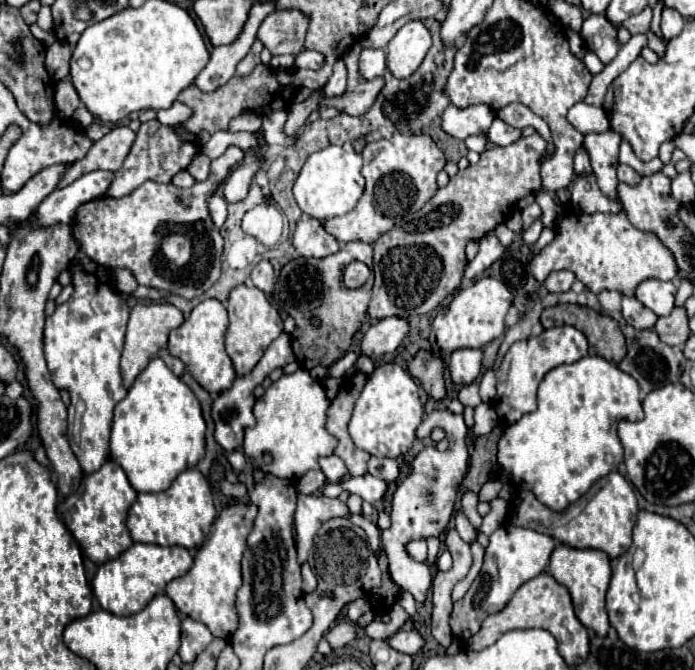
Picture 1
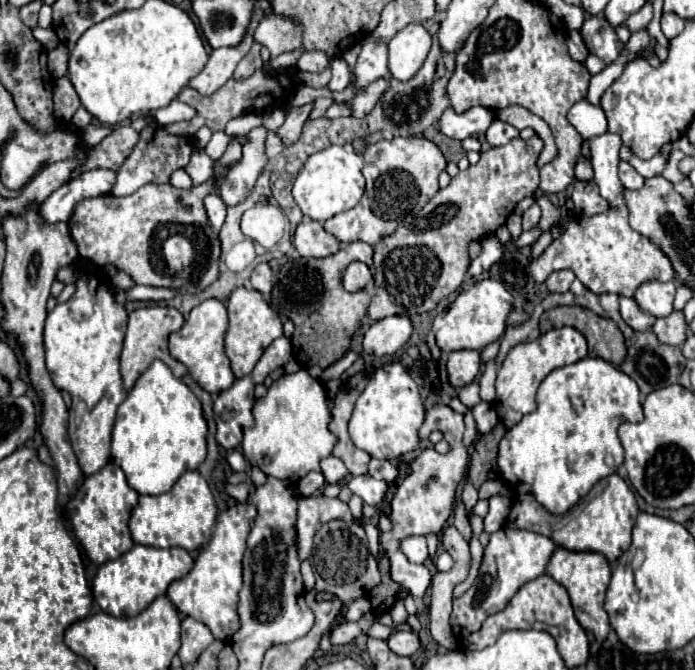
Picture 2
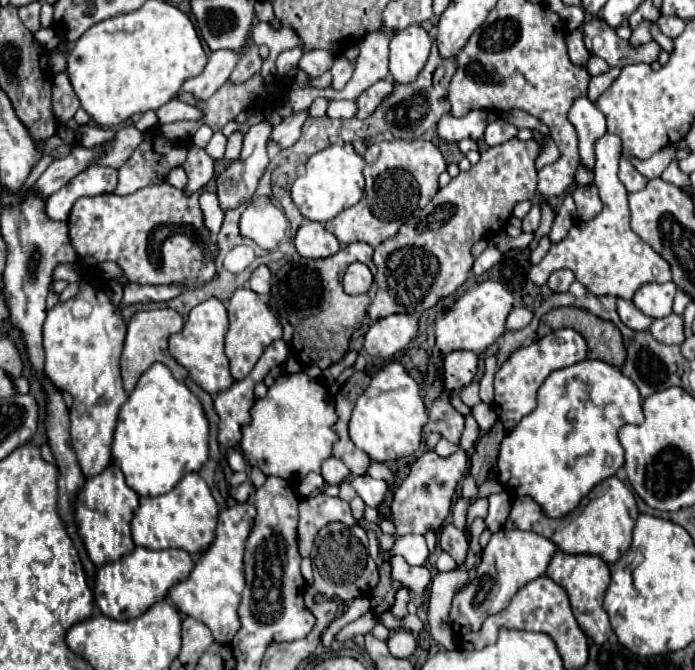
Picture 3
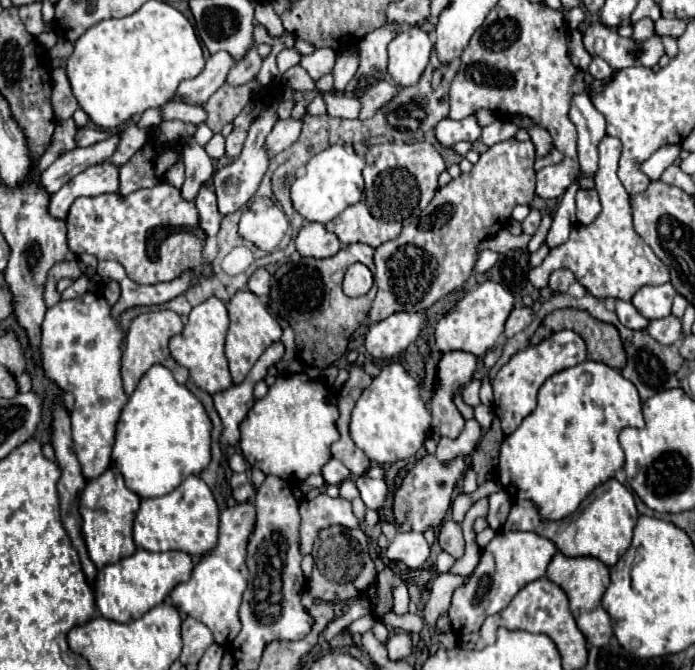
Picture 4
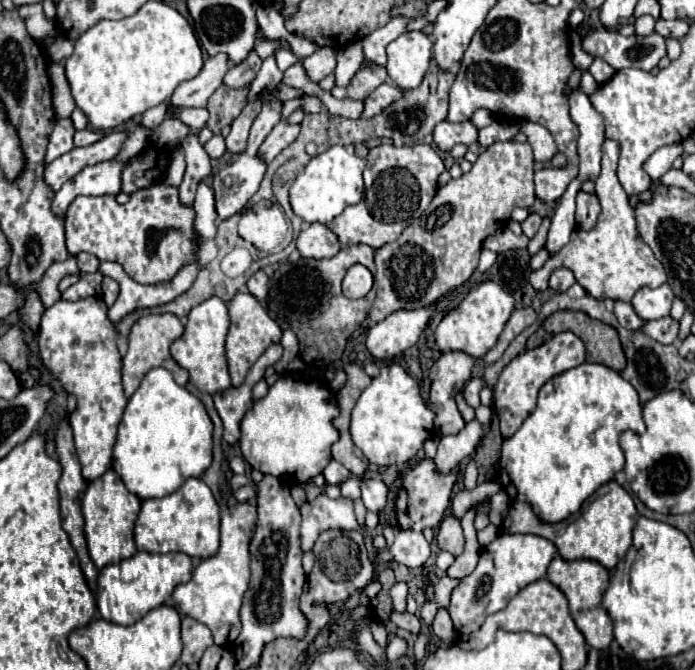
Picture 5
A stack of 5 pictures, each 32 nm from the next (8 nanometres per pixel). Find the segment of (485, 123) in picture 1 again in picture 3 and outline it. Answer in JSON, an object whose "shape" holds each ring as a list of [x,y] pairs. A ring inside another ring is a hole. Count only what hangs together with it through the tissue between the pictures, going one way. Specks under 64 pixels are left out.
{"shape":[[[472,110],[468,116],[454,118],[452,114],[444,114],[438,124],[438,136],[444,142],[460,142],[464,138],[480,140],[486,128],[486,116],[482,110]]]}

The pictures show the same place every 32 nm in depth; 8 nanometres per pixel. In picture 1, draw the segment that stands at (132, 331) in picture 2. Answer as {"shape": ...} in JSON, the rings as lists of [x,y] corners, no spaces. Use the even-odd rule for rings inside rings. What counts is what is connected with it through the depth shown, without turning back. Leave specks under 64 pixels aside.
{"shape":[[[138,304],[132,308],[130,312],[130,320],[128,320],[128,332],[126,332],[126,342],[124,342],[124,352],[122,352],[122,378],[124,378],[124,388],[130,388],[136,380],[136,376],[148,366],[148,362],[152,358],[162,358],[166,362],[166,366],[176,374],[182,376],[184,374],[184,364],[170,356],[168,352],[168,334],[170,330],[178,328],[184,322],[182,312],[172,306],[172,304]]]}

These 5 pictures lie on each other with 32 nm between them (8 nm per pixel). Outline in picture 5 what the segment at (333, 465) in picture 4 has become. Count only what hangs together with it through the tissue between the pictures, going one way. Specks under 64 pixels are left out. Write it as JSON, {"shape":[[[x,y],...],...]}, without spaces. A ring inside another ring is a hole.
{"shape":[[[330,460],[330,464],[324,468],[324,478],[326,478],[326,484],[342,484],[344,480],[350,478],[350,472],[336,460]]]}

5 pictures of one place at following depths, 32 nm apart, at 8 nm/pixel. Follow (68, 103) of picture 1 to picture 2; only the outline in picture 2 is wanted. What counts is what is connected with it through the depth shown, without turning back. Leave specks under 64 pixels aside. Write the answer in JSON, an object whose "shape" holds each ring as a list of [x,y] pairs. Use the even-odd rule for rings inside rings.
{"shape":[[[68,76],[56,78],[54,84],[54,116],[60,122],[70,122],[70,118],[74,116],[74,112],[80,106],[80,98],[76,96],[76,90],[72,88],[72,82],[68,80]]]}

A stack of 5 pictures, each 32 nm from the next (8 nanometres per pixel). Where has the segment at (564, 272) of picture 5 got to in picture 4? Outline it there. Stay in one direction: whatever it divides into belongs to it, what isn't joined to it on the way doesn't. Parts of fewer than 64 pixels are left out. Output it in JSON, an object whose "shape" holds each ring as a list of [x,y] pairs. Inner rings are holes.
{"shape":[[[562,268],[562,270],[556,270],[556,272],[550,274],[550,284],[548,284],[548,286],[550,286],[554,292],[566,292],[568,286],[574,284],[574,282],[576,282],[574,274],[572,274],[570,270]]]}

